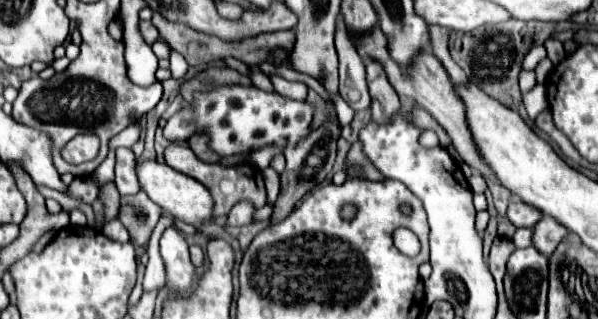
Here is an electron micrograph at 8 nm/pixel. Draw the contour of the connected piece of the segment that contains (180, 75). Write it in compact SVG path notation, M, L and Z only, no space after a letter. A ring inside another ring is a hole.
M171 52L169 62L171 62L169 68L171 68L173 78L175 78L175 80L183 80L185 74L187 74L187 70L189 70L189 64L185 62L185 58L183 58L181 54L177 54L177 52Z

